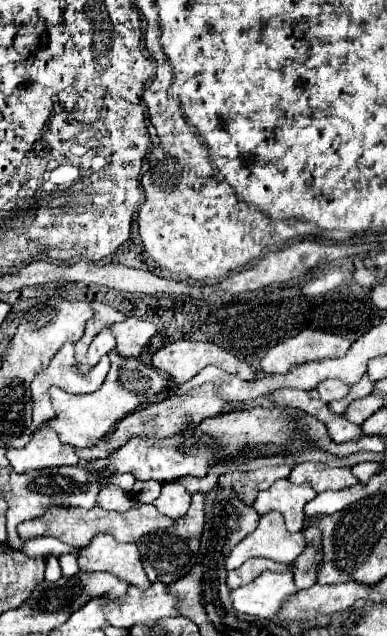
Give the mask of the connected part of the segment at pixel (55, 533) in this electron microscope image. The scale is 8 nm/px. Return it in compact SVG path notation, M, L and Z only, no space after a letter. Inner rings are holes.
M141 505L137 509L125 511L125 513L117 513L117 511L105 511L101 507L91 507L91 509L81 509L81 507L51 507L47 509L41 517L37 519L29 519L19 523L17 531L23 539L27 537L37 537L37 535L47 535L47 537L55 537L71 547L81 549L83 545L87 545L87 541L91 541L91 537L95 537L95 533L107 533L113 535L117 541L125 541L125 543L133 543L139 537L143 537L145 533L157 531L157 529L167 529L173 525L173 519L161 515L155 505Z

